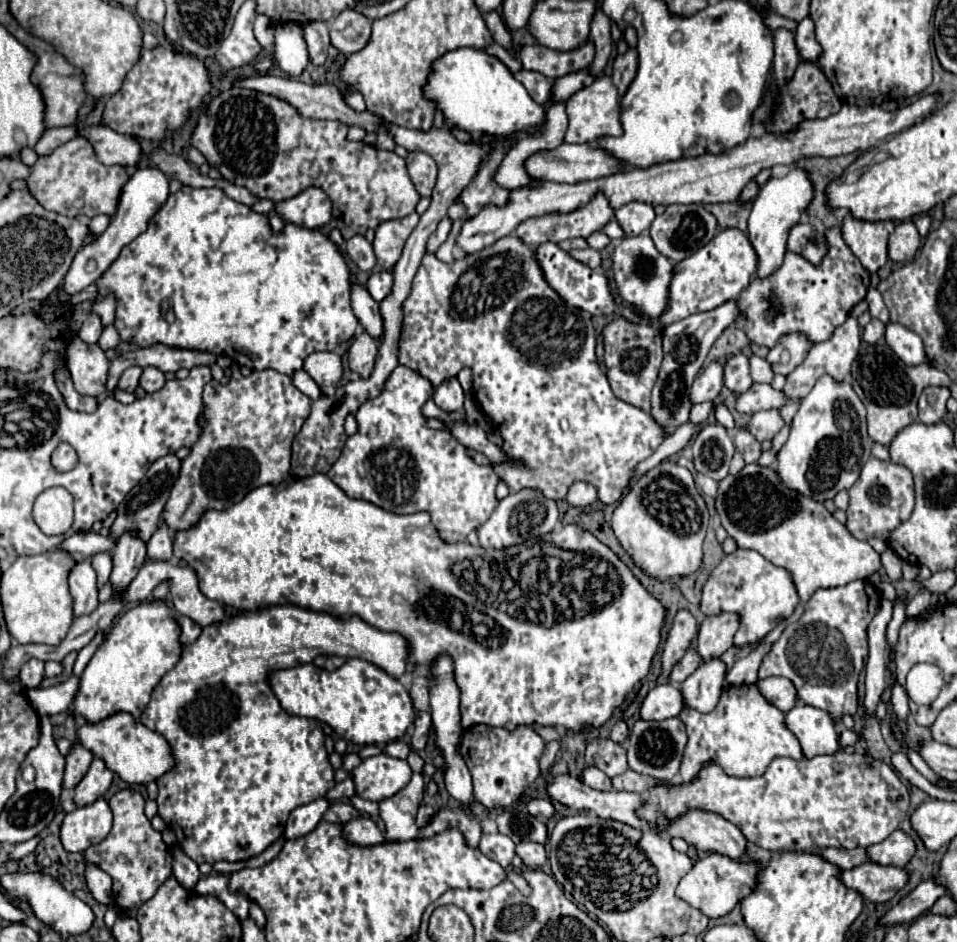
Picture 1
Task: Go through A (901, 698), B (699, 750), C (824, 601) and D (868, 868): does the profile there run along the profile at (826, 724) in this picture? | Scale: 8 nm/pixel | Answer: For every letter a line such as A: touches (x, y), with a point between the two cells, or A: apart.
A: apart
B: touches (794, 735)
C: touches (820, 709)
D: apart

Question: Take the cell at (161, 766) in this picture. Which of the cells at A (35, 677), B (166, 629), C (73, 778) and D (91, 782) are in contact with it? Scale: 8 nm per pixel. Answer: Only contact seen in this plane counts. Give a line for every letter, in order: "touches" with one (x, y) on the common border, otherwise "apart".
A: apart
B: touches (111, 715)
C: touches (87, 749)
D: touches (105, 764)

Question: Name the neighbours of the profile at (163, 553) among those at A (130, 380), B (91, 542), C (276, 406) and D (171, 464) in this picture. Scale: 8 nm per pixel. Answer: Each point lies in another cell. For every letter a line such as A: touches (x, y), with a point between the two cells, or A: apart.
A: apart
B: apart
C: touches (167, 525)
D: touches (154, 530)

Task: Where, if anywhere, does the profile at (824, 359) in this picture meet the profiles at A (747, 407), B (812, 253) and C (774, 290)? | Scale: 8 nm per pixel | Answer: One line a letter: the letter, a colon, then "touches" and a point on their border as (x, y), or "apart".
A: touches (784, 395)
B: apart
C: touches (833, 333)

